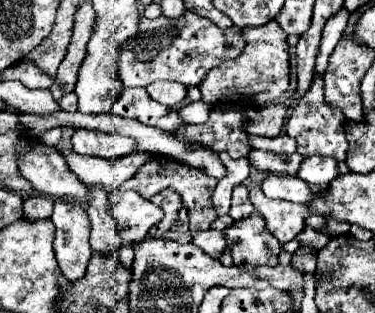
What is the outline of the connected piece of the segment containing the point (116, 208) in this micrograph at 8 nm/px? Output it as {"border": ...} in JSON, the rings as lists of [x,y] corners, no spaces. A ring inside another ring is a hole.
{"border":[[[115,190],[109,194],[109,212],[117,218],[123,242],[139,242],[147,236],[149,228],[163,218],[163,212],[149,200],[135,192]]]}

